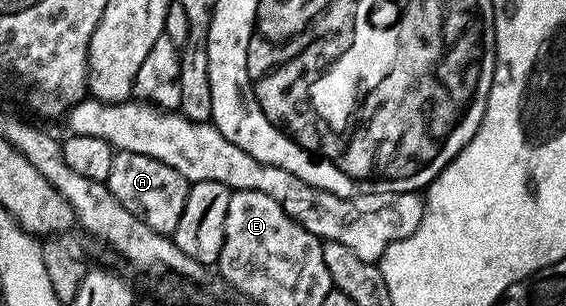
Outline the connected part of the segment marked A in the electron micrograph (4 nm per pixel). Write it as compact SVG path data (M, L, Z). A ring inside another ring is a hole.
M119 151L112 161L112 173L108 173L106 188L140 221L144 221L156 233L173 236L176 225L180 225L180 215L184 213L184 203L188 201L189 181L172 165L164 165L164 161L156 161L156 157L144 157L144 153L128 153Z

